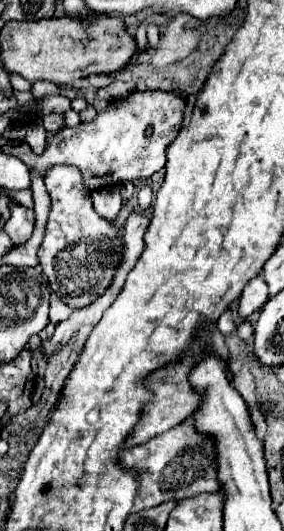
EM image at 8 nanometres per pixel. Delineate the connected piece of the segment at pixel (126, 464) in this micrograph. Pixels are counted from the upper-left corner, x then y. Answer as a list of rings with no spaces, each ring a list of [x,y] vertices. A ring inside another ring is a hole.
[[[192,419],[180,423],[178,427],[158,437],[152,437],[144,445],[124,449],[118,455],[118,465],[122,469],[134,471],[134,477],[138,481],[138,495],[134,499],[132,513],[140,509],[156,507],[164,501],[180,501],[190,495],[194,497],[198,493],[214,493],[220,487],[220,483],[216,481],[214,443],[210,437],[194,431]]]

